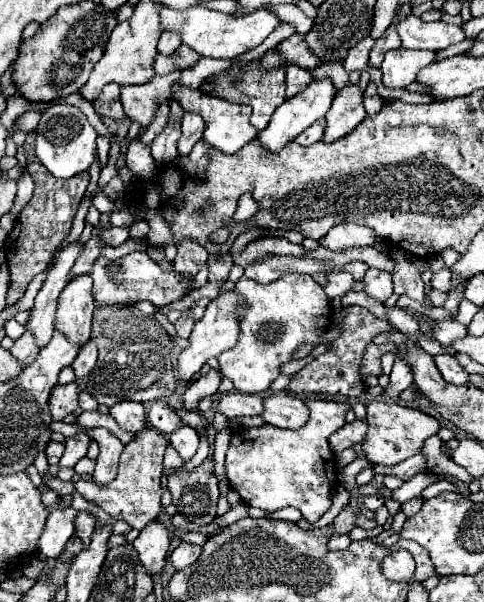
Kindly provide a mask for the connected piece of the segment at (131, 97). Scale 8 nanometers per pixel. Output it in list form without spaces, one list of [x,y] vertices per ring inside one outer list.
[[[175,70],[169,75],[155,75],[145,85],[127,85],[121,87],[121,103],[125,107],[125,115],[139,123],[141,127],[149,127],[157,109],[163,103],[171,103],[171,83],[180,79],[181,71]]]

